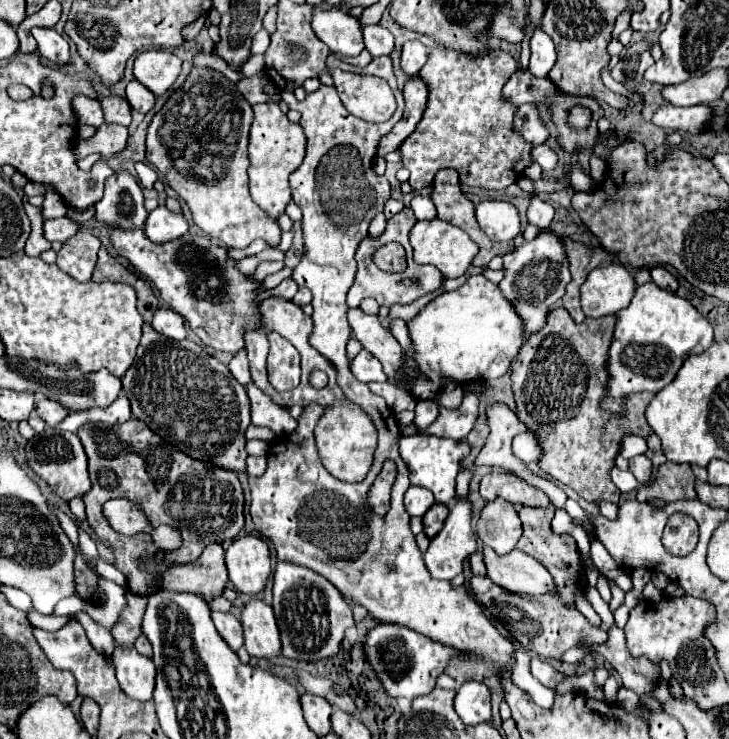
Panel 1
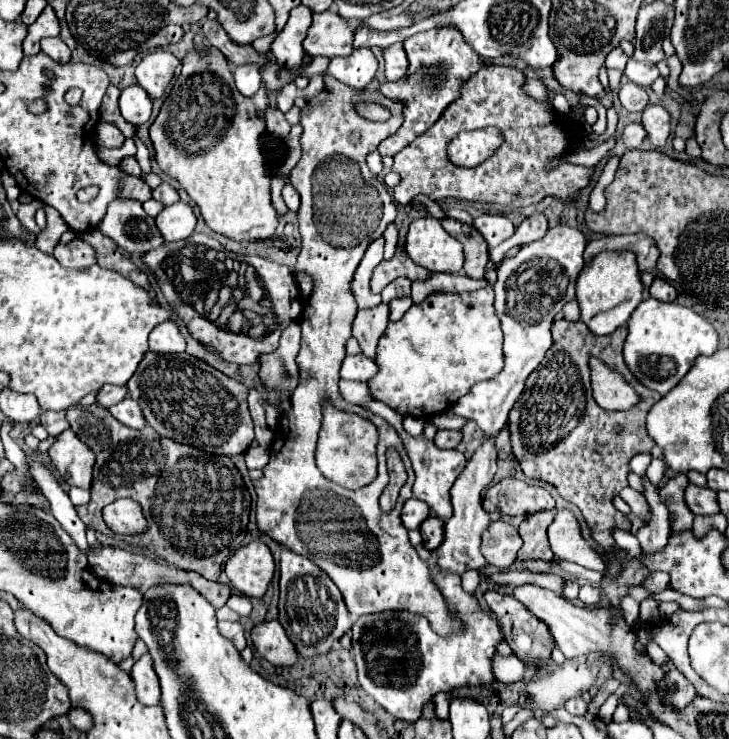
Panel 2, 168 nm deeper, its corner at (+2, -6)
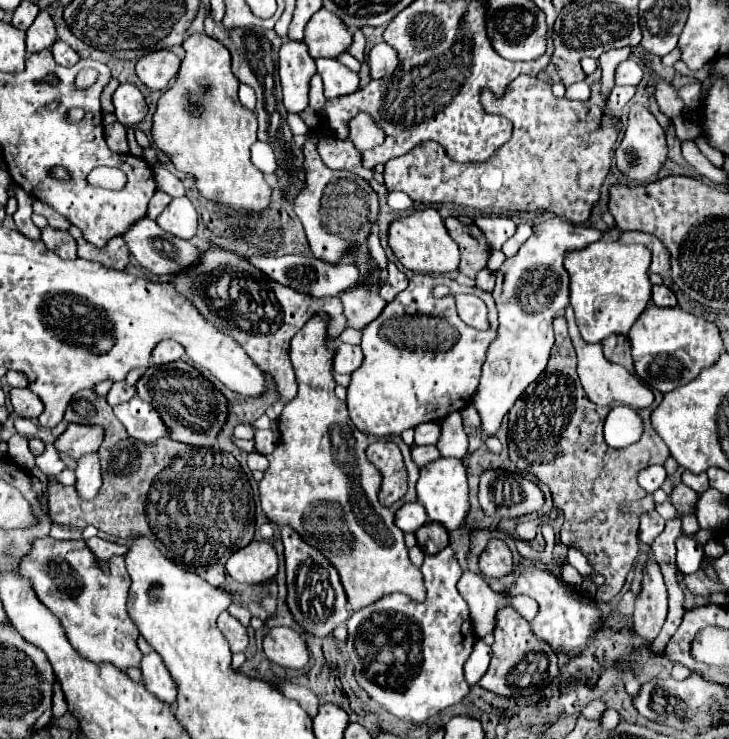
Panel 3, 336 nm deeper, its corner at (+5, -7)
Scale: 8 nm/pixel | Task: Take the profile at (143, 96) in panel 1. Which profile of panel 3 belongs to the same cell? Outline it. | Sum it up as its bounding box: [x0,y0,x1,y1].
[112,84,148,126]

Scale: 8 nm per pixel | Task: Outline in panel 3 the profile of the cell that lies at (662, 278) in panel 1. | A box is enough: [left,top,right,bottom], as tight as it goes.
[652,286,676,308]

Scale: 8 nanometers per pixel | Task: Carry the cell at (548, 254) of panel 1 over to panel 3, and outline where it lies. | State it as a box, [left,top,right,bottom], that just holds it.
[472,218,604,434]

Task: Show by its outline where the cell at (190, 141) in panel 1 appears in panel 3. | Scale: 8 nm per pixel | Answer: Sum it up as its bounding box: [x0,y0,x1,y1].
[154,32,270,210]

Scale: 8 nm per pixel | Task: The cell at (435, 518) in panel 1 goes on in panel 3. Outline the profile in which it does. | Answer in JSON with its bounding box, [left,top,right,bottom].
[416,522,448,554]

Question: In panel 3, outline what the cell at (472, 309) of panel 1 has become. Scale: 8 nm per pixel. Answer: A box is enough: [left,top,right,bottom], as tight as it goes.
[346,274,498,436]

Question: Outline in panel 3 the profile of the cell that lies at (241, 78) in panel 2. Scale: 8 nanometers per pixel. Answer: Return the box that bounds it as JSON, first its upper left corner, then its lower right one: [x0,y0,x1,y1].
[240,84,256,112]

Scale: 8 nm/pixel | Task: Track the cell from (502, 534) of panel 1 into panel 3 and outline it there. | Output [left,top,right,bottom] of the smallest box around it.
[478,540,514,578]

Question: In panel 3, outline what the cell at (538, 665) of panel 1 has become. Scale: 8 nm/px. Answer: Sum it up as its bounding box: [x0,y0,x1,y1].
[464,640,490,686]

